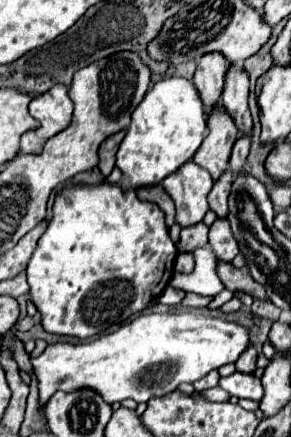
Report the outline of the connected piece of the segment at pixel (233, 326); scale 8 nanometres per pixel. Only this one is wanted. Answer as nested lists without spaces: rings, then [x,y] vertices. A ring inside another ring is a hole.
[[[178,312],[178,314],[144,314],[130,324],[122,326],[112,334],[104,334],[92,342],[82,344],[48,344],[46,350],[32,358],[34,376],[38,380],[38,404],[44,408],[50,396],[56,390],[62,392],[76,392],[78,388],[90,388],[98,392],[108,404],[122,402],[132,398],[136,402],[148,402],[150,398],[166,396],[174,392],[182,382],[196,382],[206,376],[210,370],[218,370],[224,364],[234,364],[238,356],[250,346],[248,330],[236,322],[224,318],[212,318],[192,312]]]

